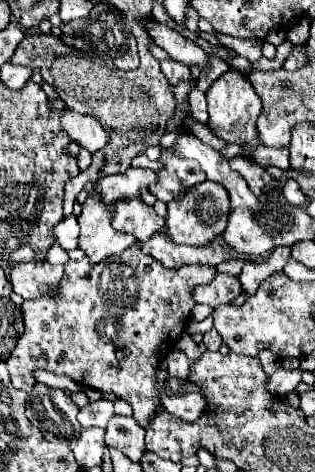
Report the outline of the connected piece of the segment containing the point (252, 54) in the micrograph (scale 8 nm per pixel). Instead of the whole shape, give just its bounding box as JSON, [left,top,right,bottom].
[216,34,264,62]

